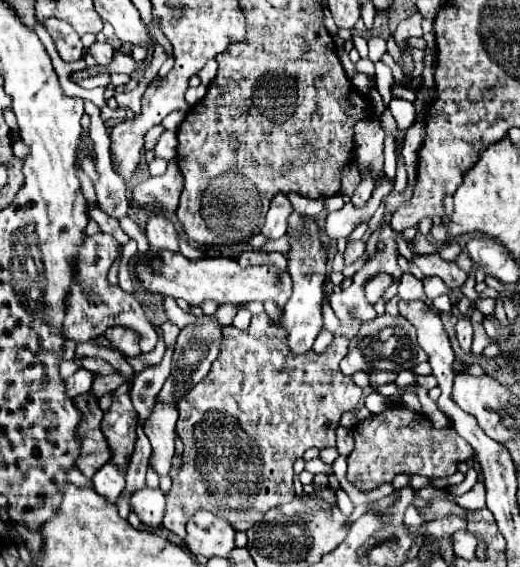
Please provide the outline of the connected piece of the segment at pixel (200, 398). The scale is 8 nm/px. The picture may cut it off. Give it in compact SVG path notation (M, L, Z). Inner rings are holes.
M385 238L385 244L385 252L375 254L373 260L369 260L353 276L349 286L343 286L339 292L329 296L330 305L336 316L339 316L341 326L333 344L323 354L315 354L311 350L301 356L291 356L285 348L285 330L279 322L271 324L267 314L253 316L247 332L241 332L233 326L223 328L221 352L213 362L209 376L193 386L191 396L185 396L179 404L177 434L185 444L183 466L197 466L209 462L215 464L217 458L209 458L209 452L219 452L219 430L227 430L227 436L231 436L235 444L229 446L231 452L227 454L223 468L229 468L229 474L233 474L233 484L173 484L169 494L165 494L165 528L175 532L179 538L185 538L187 518L191 518L201 508L221 510L219 504L221 496L225 494L239 494L239 498L247 498L247 492L253 492L255 500L261 504L257 508L253 506L253 510L259 512L287 504L296 495L293 489L293 464L296 459L302 458L304 452L313 446L335 446L335 430L339 426L341 414L355 410L363 394L351 376L345 376L339 368L341 358L347 354L349 340L357 334L359 326L365 320L375 318L375 308L365 300L363 286L377 272L387 272L396 281L403 275L397 264L397 242L393 238ZM349 314L355 314L357 320L351 322ZM289 426L293 432L289 432ZM257 484L271 484L271 494L266 490L260 491ZM172 506L177 506L177 509Z

